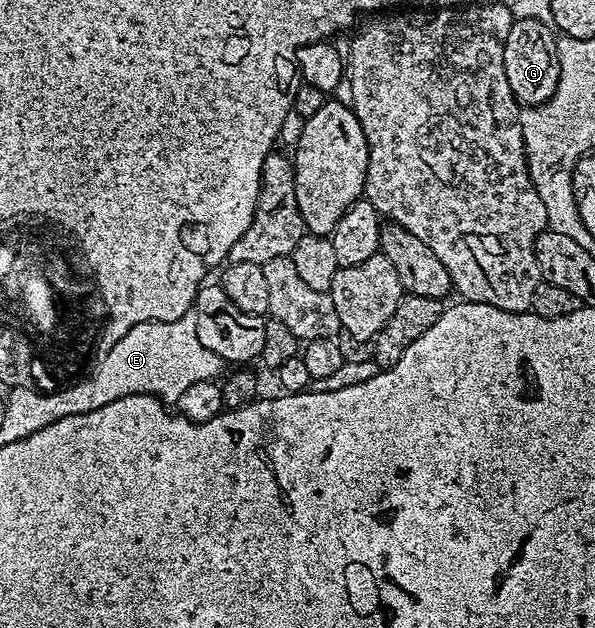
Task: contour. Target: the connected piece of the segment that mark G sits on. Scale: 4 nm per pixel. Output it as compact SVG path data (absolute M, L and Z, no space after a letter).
M519 16L512 23L508 31L508 39L504 39L502 46L504 47L504 75L508 75L508 87L512 87L512 95L519 106L537 107L549 101L560 79L555 30L549 24L534 18Z

